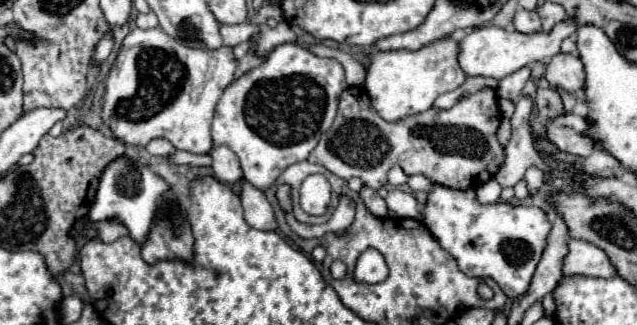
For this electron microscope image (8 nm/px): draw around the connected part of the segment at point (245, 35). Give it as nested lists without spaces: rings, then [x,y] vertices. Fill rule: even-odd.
[[[243,23],[243,25],[223,25],[221,27],[221,35],[223,35],[223,41],[229,45],[229,47],[235,47],[237,43],[243,43],[243,41],[249,41],[249,37],[257,31],[257,23]]]

